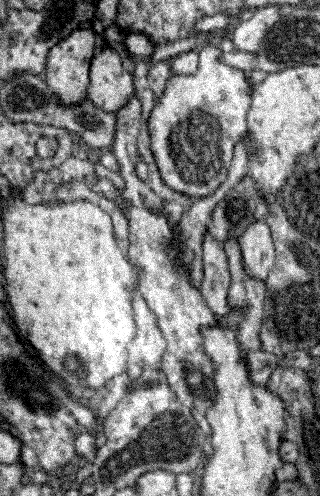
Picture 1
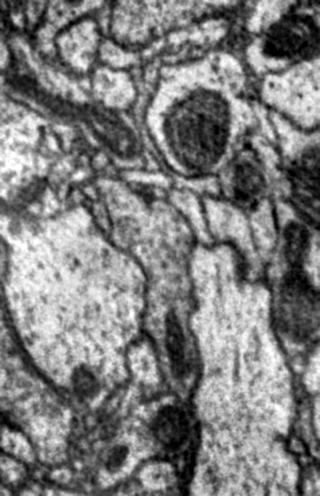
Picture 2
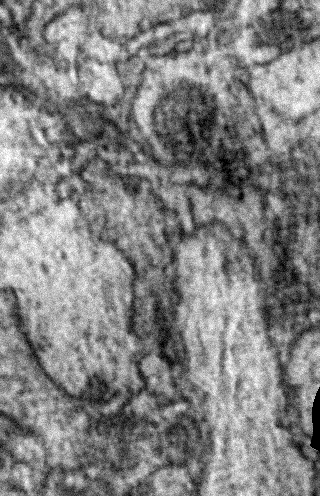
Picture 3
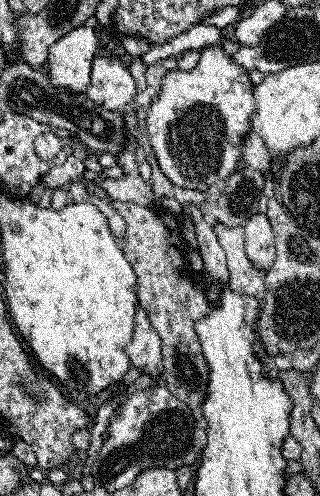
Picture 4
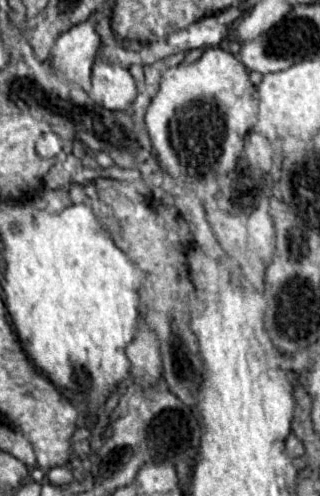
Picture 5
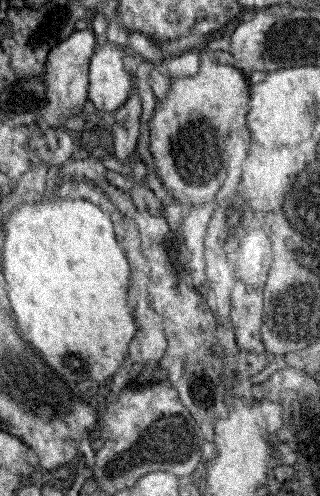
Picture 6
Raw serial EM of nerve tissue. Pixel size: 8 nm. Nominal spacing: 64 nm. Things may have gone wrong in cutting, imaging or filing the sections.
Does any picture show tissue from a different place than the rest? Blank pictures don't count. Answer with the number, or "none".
none

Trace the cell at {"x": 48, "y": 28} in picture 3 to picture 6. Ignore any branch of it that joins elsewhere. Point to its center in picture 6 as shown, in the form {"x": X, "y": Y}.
{"x": 67, "y": 82}

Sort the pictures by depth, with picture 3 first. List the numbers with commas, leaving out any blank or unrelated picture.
3, 2, 5, 4, 1, 6

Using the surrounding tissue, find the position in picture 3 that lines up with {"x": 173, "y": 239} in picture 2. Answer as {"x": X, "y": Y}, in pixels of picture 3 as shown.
{"x": 160, "y": 232}

